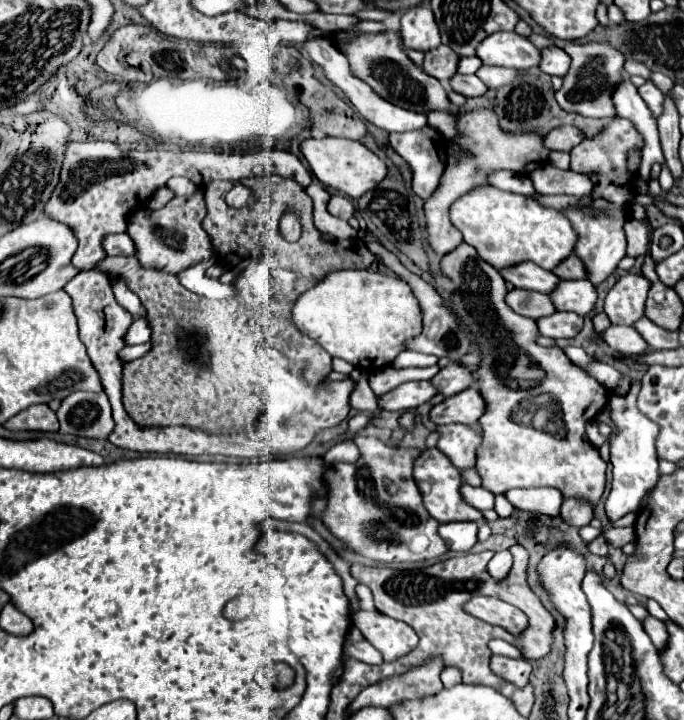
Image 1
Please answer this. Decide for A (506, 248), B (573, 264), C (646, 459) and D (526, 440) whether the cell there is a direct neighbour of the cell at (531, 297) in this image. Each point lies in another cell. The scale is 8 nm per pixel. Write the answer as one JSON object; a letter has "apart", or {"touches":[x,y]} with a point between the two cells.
{"A":"apart","B":"apart","C":"apart","D":{"touches":[516,311]}}

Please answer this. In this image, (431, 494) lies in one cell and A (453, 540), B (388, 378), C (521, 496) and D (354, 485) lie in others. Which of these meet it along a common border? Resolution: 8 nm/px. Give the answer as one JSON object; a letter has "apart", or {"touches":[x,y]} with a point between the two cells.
{"A":{"touches":[461,520]},"B":"apart","C":"apart","D":{"touches":[421,493]}}

